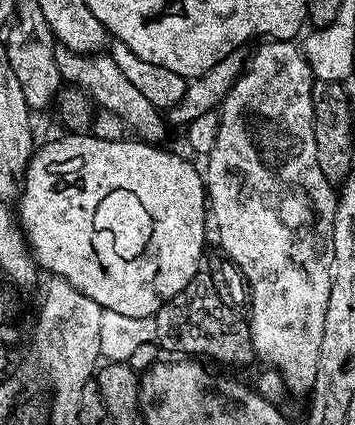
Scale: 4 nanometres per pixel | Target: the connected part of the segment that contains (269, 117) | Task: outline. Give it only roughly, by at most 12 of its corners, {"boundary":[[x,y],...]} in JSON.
{"boundary":[[293,40],[250,55],[203,164],[256,359],[313,390],[337,192]]}

